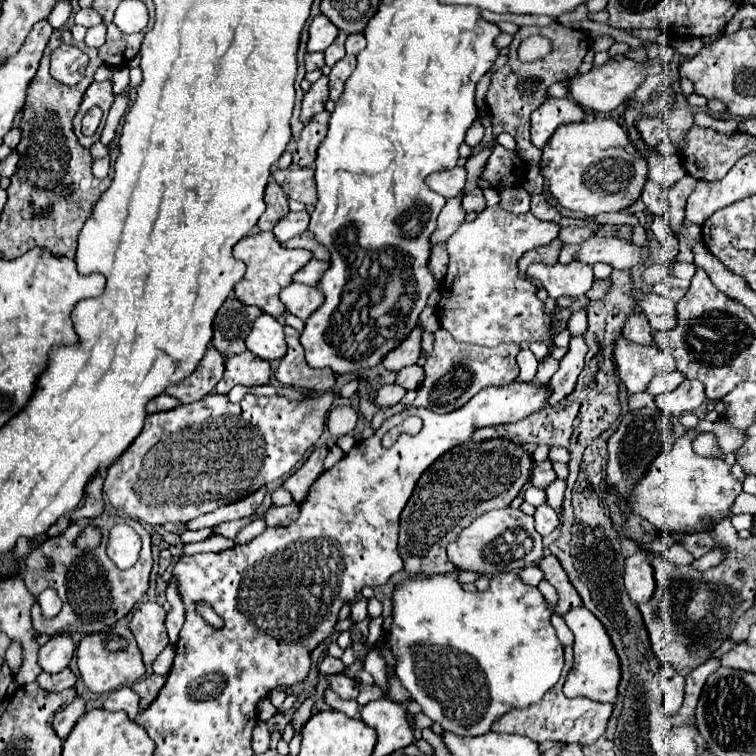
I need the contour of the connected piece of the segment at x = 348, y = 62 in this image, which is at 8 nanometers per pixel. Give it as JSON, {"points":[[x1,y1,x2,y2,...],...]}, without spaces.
{"points":[[345,56,331,68,331,74,329,74,329,98,333,102,339,100,341,92,343,92,343,84,347,82,347,78,351,76,353,70,355,70,355,56]]}

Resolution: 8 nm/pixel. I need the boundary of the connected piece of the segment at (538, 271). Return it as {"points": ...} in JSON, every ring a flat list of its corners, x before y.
{"points":[[579,260,569,264,531,264,527,274,535,278,551,298,583,296,593,284,593,268]]}

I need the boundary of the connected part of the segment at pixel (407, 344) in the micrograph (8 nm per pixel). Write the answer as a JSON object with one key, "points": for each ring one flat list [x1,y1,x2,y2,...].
{"points":[[417,326,415,332,411,332,411,336,407,336,407,340,403,340,403,344,399,344,399,348,391,350,383,358,383,366,387,370,401,370,409,364,415,364,421,354,421,334,423,334,423,330]]}

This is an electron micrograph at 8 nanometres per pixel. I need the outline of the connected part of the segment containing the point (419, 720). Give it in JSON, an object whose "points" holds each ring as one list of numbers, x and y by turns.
{"points":[[418,713,415,715,415,740,419,740,422,738,422,731,425,728,430,728,432,726,432,720,427,717,424,713]]}

